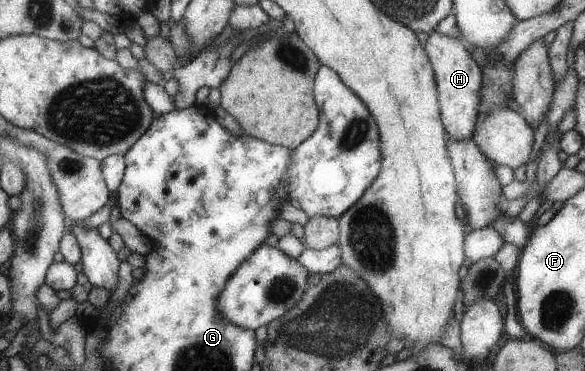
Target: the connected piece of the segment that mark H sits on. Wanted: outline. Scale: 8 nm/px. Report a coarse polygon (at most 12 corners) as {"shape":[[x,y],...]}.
{"shape":[[428,33],[449,139],[475,133],[480,64],[461,37]]}

